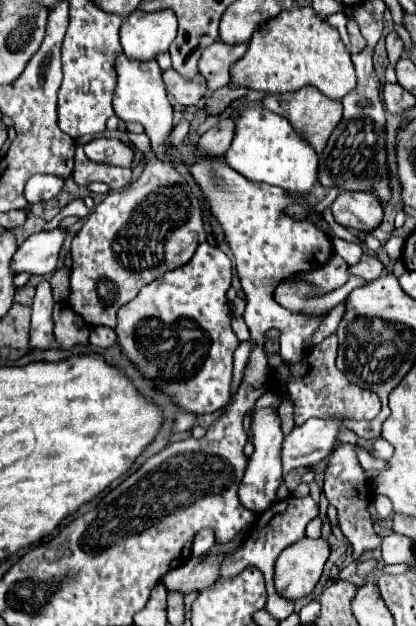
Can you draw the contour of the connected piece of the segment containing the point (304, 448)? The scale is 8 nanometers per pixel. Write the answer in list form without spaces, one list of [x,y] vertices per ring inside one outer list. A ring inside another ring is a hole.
[[[311,418],[303,426],[295,426],[283,440],[281,462],[283,472],[293,468],[311,468],[333,452],[337,432],[343,420]]]

